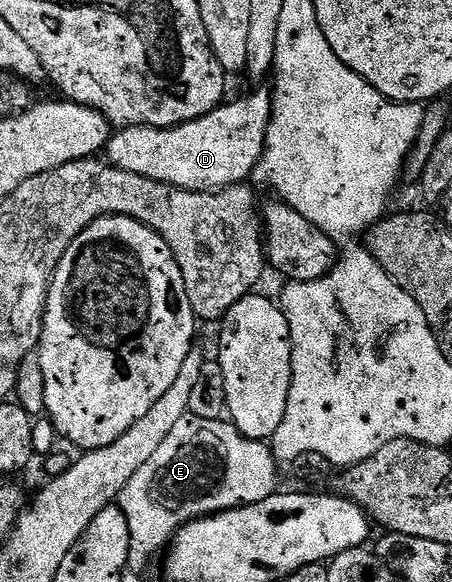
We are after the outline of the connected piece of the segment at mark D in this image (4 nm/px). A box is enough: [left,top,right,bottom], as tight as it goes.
[105,90,271,192]

